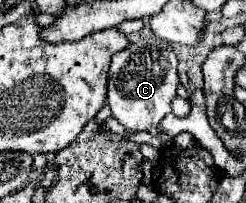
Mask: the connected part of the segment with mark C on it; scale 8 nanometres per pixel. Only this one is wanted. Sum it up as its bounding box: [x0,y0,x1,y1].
[106,35,178,131]

